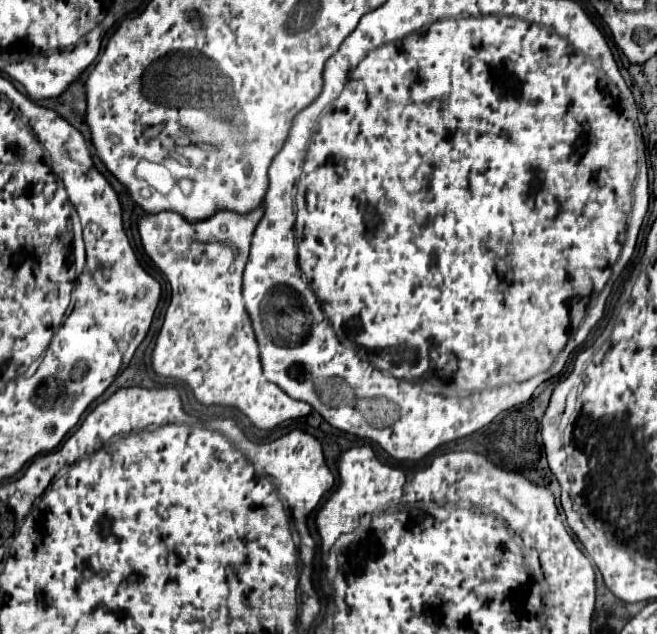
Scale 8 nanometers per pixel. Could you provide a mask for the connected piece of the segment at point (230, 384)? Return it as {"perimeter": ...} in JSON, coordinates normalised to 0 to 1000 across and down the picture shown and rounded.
{"perimeter":[[[400,320],[391,330],[385,330],[385,336],[364,339],[355,333],[336,333],[303,352],[288,352],[272,336],[263,333],[245,333],[239,339],[218,339],[209,349],[209,361],[221,399],[251,431],[251,437],[260,446],[260,478],[254,484],[248,516],[239,528],[236,550],[230,557],[233,585],[245,595],[272,598],[268,601],[272,604],[271,617],[280,618],[285,610],[289,623],[294,626],[297,623],[297,629],[307,640],[336,642],[341,650],[342,642],[361,642],[382,664],[385,674],[412,680],[431,664],[467,658],[476,645],[467,636],[443,629],[419,604],[400,595],[394,544],[367,468],[367,437],[379,405],[379,383],[397,339],[400,339]]]}

